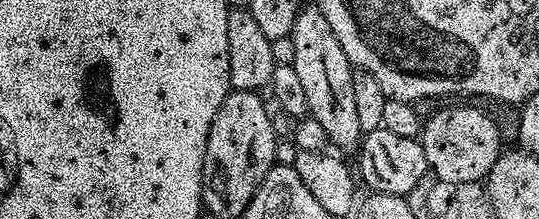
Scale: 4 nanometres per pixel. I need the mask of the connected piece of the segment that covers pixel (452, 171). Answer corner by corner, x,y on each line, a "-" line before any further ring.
447,106
444,110
436,109
431,117
424,121
421,141
430,173
443,181
453,181
454,183
461,181
482,183
501,153
501,139
497,124
493,124
486,109
479,107
478,110
475,106

